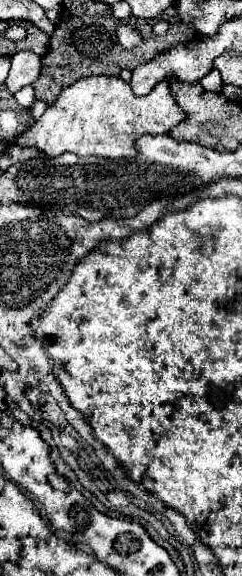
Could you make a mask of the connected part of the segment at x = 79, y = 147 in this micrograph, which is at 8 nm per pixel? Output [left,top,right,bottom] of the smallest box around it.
[16,75,184,157]

